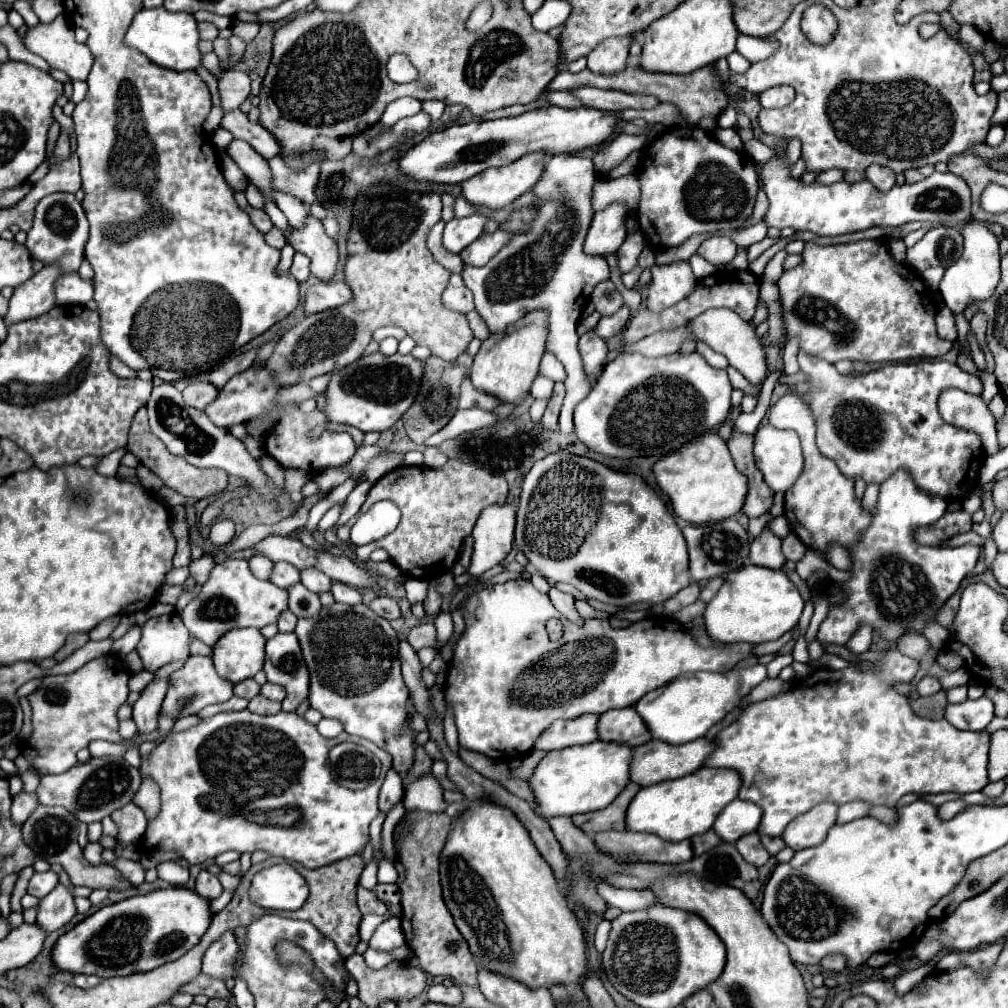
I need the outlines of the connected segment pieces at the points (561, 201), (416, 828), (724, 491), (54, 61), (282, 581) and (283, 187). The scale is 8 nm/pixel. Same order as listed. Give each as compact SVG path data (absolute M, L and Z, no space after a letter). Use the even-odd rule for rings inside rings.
M556 155L546 161L544 173L540 181L532 187L536 197L548 197L540 209L536 209L536 219L532 221L530 229L524 233L514 233L514 237L482 267L472 267L464 265L464 283L466 287L474 293L474 303L476 311L480 317L486 321L490 333L500 333L520 317L524 317L530 311L544 309L548 313L548 341L546 341L546 351L558 357L564 367L566 367L566 397L562 403L562 413L560 413L560 431L562 433L572 433L574 423L572 423L572 411L574 407L592 391L592 385L588 377L584 377L584 365L580 361L578 353L578 335L576 335L576 323L580 319L580 313L592 295L592 289L608 279L606 265L602 257L590 257L582 251L588 227L590 227L590 213L592 209L592 187L594 187L596 175L592 173L592 159L586 157L576 157L576 155Z
M410 811L410 833L404 833L396 843L400 851L400 861L406 869L406 881L400 885L402 893L402 931L408 947L416 953L420 969L428 975L450 977L458 985L478 987L474 981L474 961L466 959L468 943L460 937L460 931L454 927L452 915L442 899L442 887L438 879L438 855L446 841L448 831L452 829L452 817L446 813L426 813Z
M708 431L676 453L662 457L654 465L654 475L658 487L670 497L674 513L694 525L734 517L742 511L744 497L748 493L748 477L738 473L724 439L714 431Z
M58 15L52 23L38 23L34 27L28 27L26 35L24 35L24 45L28 51L40 55L42 59L46 59L46 63L54 69L62 69L70 79L78 79L78 81L86 81L90 69L92 69L92 63L94 63L94 57L90 53L90 49L82 43L78 43L74 39L74 27L66 21L64 15Z
M278 561L274 563L272 567L272 573L270 573L270 581L282 589L288 589L290 585L298 583L300 581L300 571L294 567L294 565L288 565L286 561Z
M272 157L268 159L268 165L272 169L272 187L280 189L280 191L290 191L290 195L302 199L304 203L314 203L316 195L316 181L320 177L320 165L322 163L314 163L304 171L294 171L290 169L282 157Z

